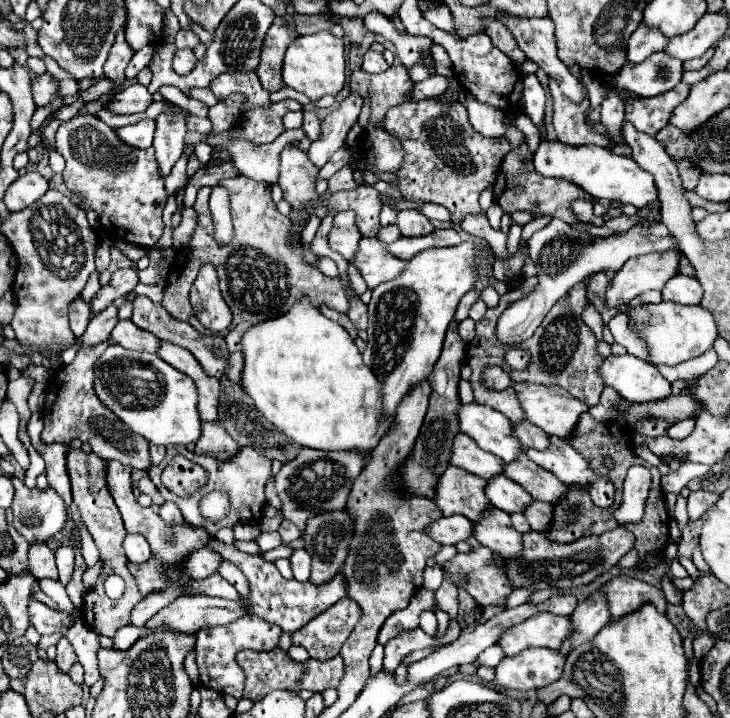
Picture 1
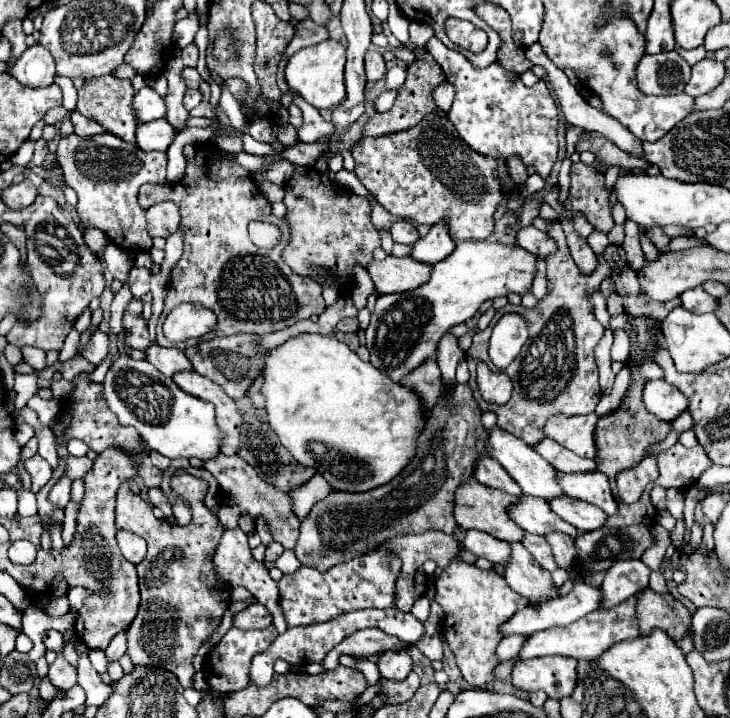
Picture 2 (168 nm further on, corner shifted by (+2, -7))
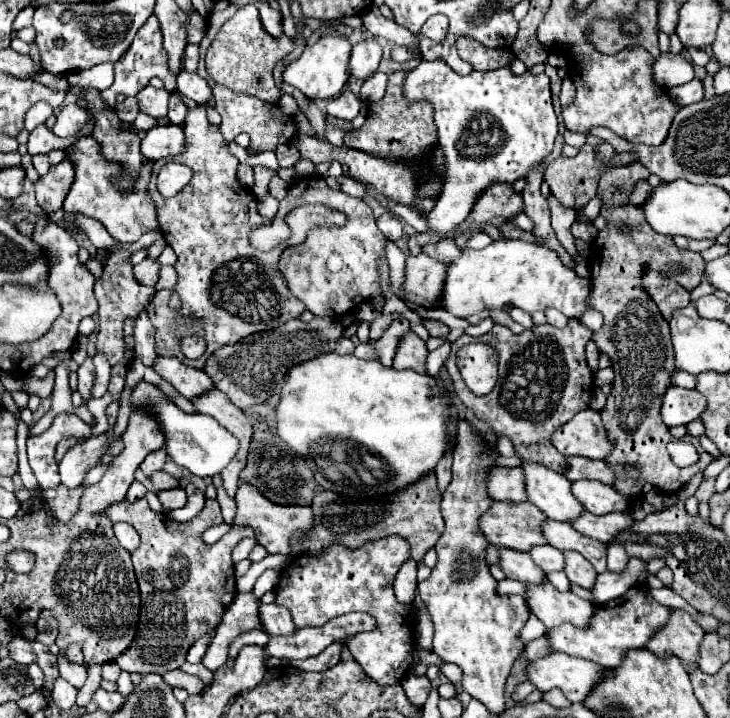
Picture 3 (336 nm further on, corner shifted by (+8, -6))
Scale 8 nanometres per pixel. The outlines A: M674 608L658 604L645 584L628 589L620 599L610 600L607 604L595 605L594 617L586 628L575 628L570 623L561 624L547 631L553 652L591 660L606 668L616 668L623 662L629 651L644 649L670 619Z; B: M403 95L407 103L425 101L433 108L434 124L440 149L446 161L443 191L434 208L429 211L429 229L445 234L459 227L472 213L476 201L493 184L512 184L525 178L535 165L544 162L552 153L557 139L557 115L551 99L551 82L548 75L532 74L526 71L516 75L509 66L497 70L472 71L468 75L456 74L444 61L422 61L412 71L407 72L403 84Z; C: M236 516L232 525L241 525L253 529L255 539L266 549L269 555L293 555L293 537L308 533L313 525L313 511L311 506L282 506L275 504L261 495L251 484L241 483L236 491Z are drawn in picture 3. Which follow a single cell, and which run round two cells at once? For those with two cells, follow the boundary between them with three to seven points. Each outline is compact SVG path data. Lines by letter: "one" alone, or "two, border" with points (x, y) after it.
A: one
B: one
C: one

